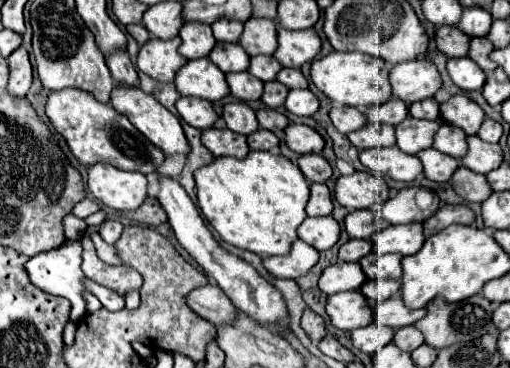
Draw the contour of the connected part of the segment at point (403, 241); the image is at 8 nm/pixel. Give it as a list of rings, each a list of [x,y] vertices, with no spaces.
[[[407,223],[407,225],[389,225],[383,231],[373,235],[373,245],[379,253],[401,253],[413,255],[425,243],[423,225]]]

